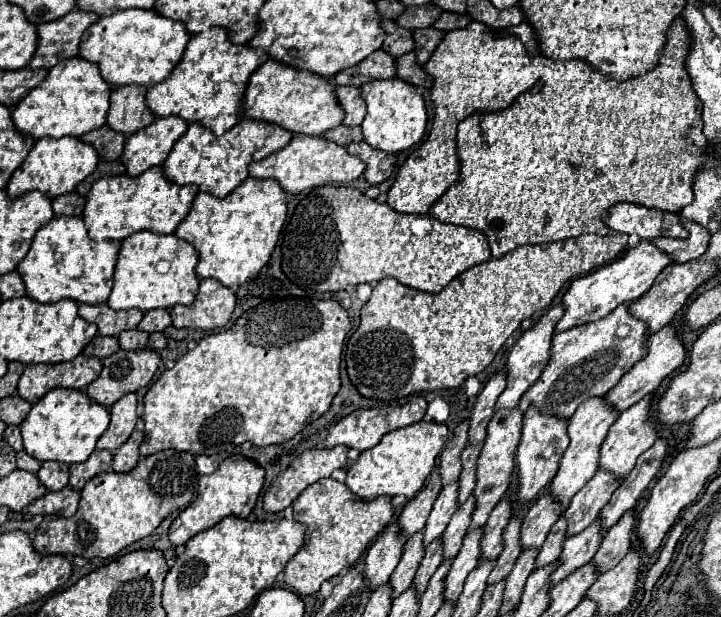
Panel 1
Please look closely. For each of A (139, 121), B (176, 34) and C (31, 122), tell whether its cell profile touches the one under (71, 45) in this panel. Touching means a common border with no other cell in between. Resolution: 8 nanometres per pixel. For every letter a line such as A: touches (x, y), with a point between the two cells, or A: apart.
A: apart
B: touches (82, 34)
C: touches (63, 60)

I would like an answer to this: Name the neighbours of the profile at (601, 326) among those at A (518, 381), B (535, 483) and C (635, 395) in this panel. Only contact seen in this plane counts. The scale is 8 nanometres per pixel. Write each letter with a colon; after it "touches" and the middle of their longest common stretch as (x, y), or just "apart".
A: touches (541, 372)
B: touches (543, 412)
C: touches (632, 367)

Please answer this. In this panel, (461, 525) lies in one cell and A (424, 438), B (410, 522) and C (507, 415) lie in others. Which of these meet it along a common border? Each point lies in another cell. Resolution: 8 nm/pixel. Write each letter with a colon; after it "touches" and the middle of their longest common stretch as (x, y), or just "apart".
A: apart
B: apart
C: touches (473, 510)

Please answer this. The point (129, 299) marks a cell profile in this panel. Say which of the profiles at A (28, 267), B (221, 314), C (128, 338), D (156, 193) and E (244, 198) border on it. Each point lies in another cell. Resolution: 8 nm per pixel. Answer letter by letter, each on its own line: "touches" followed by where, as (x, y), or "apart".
A: touches (113, 271)
B: touches (191, 302)
C: apart
D: touches (147, 231)
E: touches (196, 252)

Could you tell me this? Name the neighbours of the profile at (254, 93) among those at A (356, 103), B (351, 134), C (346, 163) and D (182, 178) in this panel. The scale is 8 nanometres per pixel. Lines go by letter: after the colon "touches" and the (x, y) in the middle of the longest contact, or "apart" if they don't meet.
A: touches (338, 103)
B: touches (332, 128)
C: touches (307, 135)
D: touches (269, 122)

